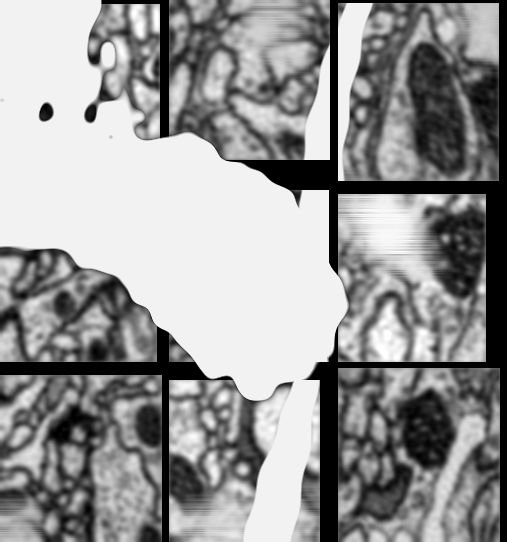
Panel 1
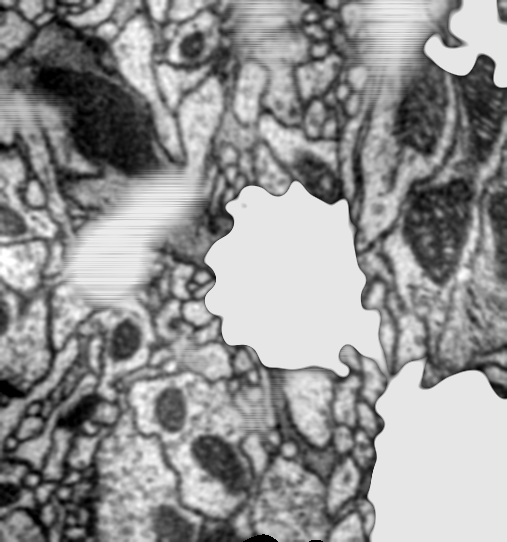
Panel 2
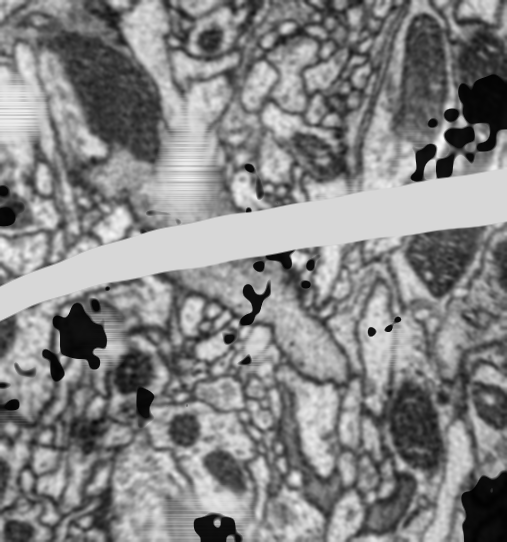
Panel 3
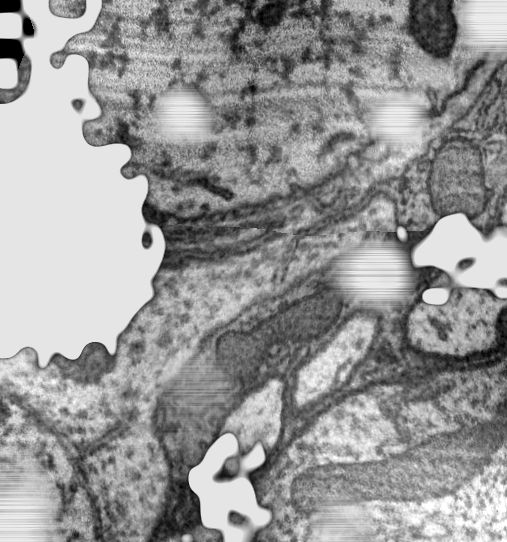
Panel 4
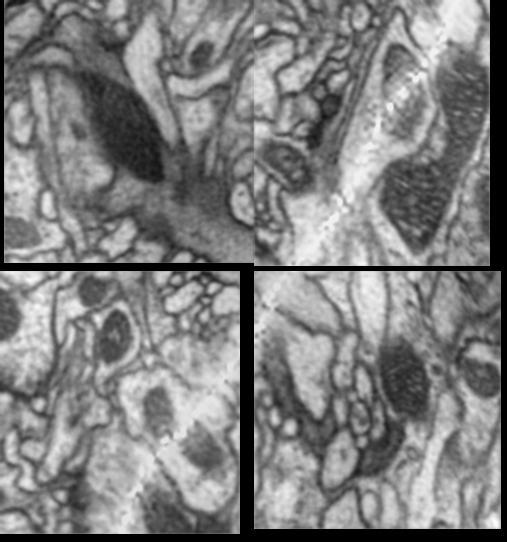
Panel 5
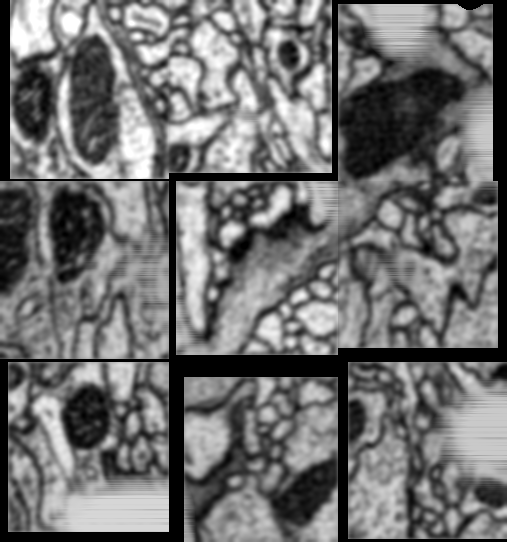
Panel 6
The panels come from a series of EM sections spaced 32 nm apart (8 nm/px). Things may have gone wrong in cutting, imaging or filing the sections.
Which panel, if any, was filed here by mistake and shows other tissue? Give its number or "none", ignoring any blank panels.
4

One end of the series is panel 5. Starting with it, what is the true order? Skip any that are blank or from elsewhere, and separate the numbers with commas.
5, 3, 2, 1, 6

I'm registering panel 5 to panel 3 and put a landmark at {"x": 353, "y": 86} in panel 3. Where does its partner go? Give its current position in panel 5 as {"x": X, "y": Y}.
{"x": 330, "y": 91}

